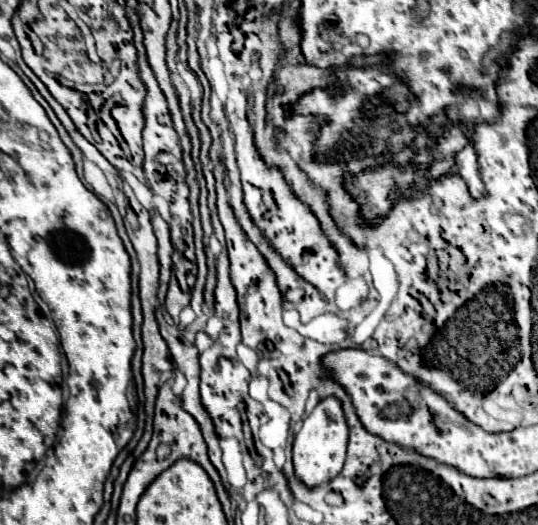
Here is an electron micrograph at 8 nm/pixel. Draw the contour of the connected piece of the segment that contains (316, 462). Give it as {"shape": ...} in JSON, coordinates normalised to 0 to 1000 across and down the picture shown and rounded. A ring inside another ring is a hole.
{"shape":[[[619,756],[593,764],[582,787],[563,798],[563,813],[552,825],[552,836],[545,844],[545,890],[548,890],[552,912],[563,924],[582,931],[612,920],[634,901],[641,882],[641,863],[645,863],[645,825],[649,817],[634,787],[634,768],[619,764]]]}

